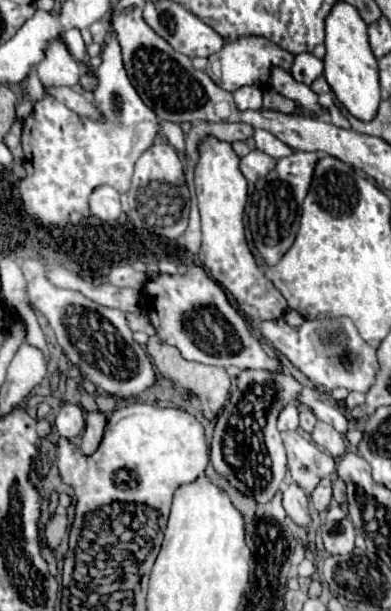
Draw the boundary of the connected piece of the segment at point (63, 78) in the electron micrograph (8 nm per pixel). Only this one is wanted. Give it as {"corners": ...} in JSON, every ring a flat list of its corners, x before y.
{"corners":[[62,39,48,43,44,59,38,65,38,75,44,85,76,85,80,81,80,65,70,55]]}

